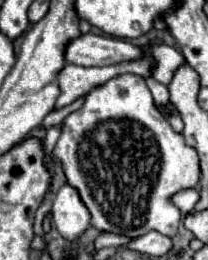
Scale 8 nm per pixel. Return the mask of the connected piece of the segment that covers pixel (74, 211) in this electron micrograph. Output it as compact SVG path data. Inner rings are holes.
M65 183L53 199L53 221L57 231L65 239L77 239L91 223L91 215L87 207L83 207L83 201L79 199L79 191Z

